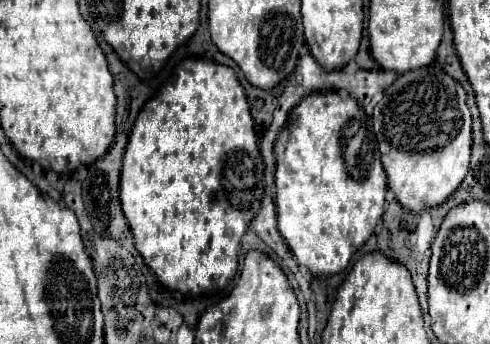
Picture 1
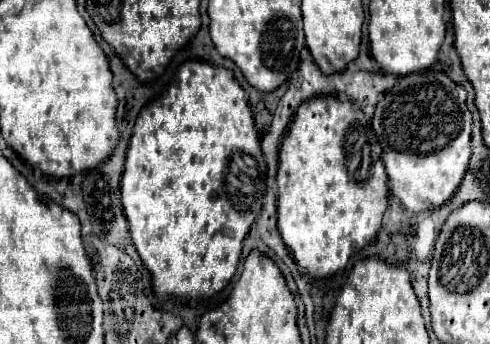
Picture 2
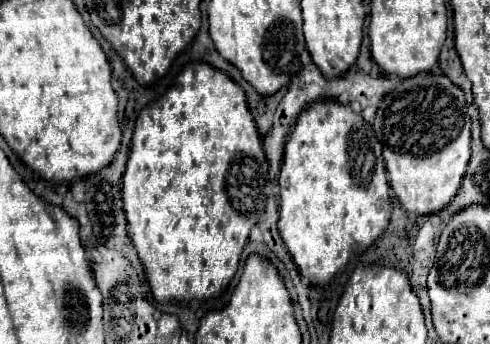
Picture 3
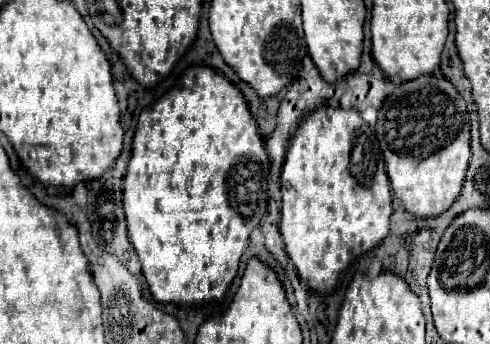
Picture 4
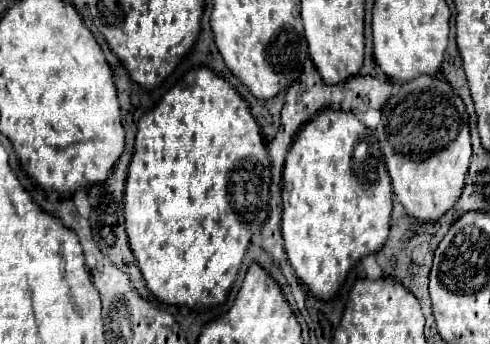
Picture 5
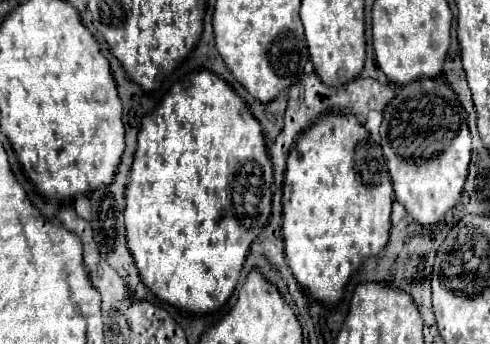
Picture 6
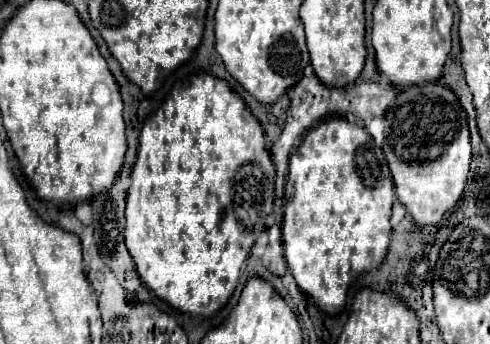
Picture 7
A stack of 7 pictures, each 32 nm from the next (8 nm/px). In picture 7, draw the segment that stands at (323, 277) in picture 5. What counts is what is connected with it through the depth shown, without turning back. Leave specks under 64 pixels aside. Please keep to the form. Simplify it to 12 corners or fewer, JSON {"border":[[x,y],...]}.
{"border":[[366,128],[292,152],[282,222],[298,288],[340,316],[384,262],[392,176]]}

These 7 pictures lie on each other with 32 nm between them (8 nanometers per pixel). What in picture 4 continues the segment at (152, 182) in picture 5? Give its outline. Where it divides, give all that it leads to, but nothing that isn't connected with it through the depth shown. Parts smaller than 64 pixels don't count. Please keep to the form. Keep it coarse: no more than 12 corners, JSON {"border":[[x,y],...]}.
{"border":[[242,92],[138,118],[128,238],[159,303],[222,302],[268,204]]}

